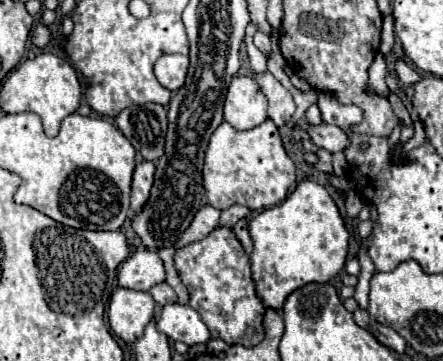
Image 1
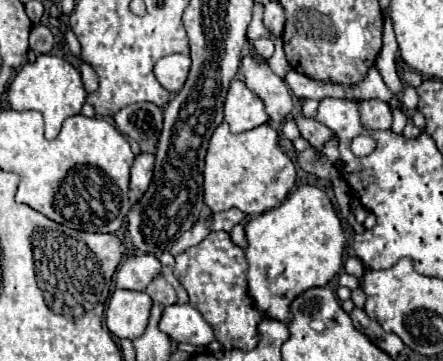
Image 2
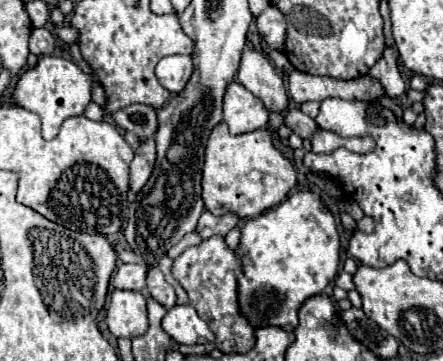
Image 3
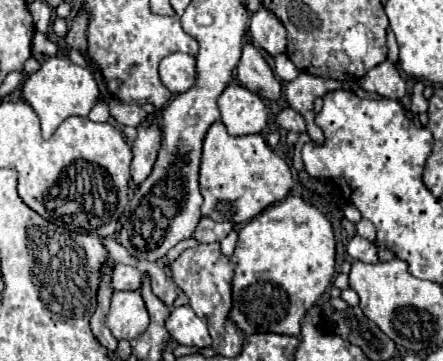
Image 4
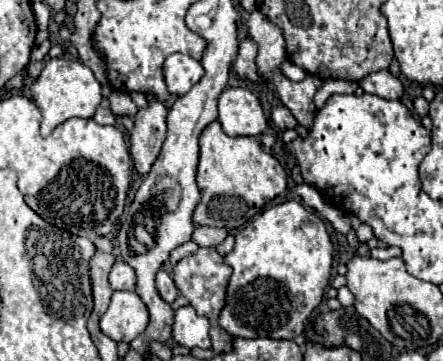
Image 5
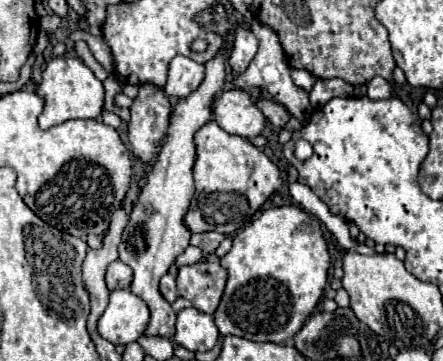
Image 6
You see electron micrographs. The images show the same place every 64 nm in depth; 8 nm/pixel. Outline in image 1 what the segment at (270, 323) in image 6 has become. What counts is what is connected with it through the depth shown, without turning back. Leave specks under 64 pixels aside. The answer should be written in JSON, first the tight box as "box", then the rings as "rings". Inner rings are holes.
{"box":[248,182,350,310],"rings":[[[298,182],[282,204],[256,214],[250,220],[248,230],[254,242],[250,256],[252,280],[266,308],[282,310],[284,300],[292,290],[308,282],[328,282],[344,268],[350,234],[334,198],[318,182]]]}

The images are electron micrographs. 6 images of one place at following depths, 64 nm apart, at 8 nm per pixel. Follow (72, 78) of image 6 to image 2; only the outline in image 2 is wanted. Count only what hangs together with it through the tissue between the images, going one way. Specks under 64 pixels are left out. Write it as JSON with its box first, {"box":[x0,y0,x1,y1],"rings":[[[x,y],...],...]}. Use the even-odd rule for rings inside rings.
{"box":[6,54,86,140],"rings":[[[40,54],[34,62],[28,62],[16,72],[12,82],[6,88],[6,100],[12,110],[36,110],[44,116],[46,124],[46,138],[52,140],[58,136],[62,122],[74,114],[80,114],[86,102],[86,90],[80,78],[80,72],[54,54]]]}

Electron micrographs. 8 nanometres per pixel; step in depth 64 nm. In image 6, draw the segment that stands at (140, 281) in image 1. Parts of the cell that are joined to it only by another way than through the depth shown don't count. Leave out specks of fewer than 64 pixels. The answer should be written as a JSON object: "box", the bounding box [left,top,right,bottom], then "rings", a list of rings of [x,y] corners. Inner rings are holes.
{"box":[106,260,132,290],"rings":[[[116,260],[108,266],[106,272],[106,284],[110,290],[118,290],[118,288],[130,288],[132,282],[132,268],[128,268],[124,262]]]}

